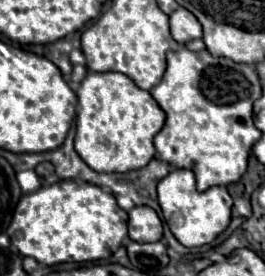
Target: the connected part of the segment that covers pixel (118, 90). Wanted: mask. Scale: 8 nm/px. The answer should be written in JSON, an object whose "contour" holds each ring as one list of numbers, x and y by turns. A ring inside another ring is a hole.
{"contour":[[88,72,80,82,74,148,92,170,130,172,144,168,156,156,152,140,162,126,164,110,150,92,140,90,126,74]]}

